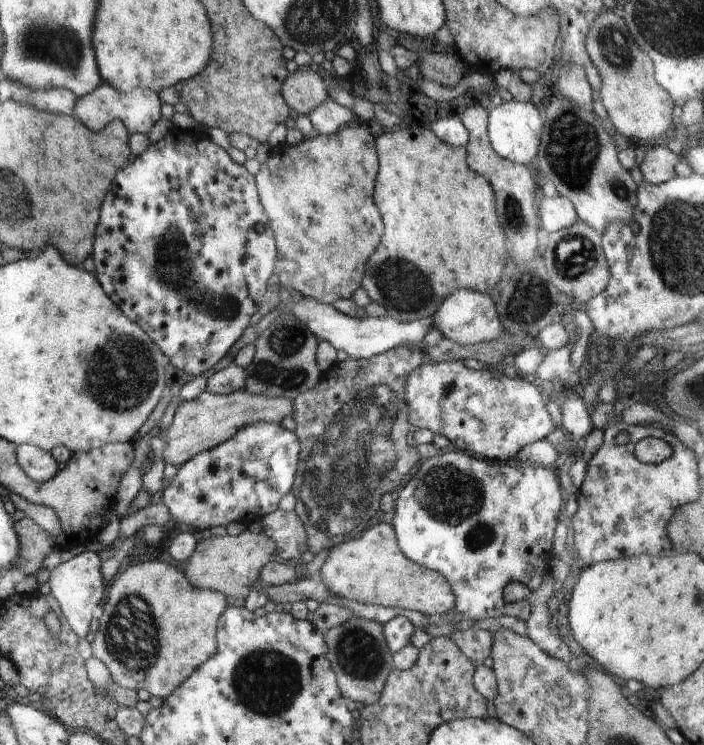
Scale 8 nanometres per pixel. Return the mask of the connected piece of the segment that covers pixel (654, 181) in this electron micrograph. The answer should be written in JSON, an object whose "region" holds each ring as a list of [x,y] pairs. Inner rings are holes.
{"region":[[[655,146],[646,152],[644,160],[639,162],[643,182],[656,186],[671,180],[675,176],[675,166],[680,161],[674,152],[664,146]]]}

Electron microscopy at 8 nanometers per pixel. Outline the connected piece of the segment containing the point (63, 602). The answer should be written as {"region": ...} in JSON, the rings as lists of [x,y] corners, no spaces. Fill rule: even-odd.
{"region":[[[84,550],[78,556],[74,556],[68,562],[62,562],[59,566],[50,570],[50,592],[51,596],[58,601],[59,608],[64,614],[64,618],[68,620],[72,632],[75,632],[80,638],[85,638],[88,634],[88,622],[90,622],[90,614],[96,608],[96,604],[104,598],[104,578],[100,572],[102,560],[98,558],[98,554]],[[74,618],[74,624],[72,623]],[[76,624],[84,624],[84,628],[78,628]]]}

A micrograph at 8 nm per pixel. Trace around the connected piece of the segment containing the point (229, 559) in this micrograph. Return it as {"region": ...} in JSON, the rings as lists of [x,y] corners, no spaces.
{"region":[[[245,531],[238,536],[213,536],[197,542],[196,549],[182,567],[188,584],[224,594],[228,607],[243,608],[246,598],[260,580],[261,569],[274,561],[276,544],[263,533]]]}

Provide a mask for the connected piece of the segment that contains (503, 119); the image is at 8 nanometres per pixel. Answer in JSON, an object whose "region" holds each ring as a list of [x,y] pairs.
{"region":[[[503,102],[488,113],[488,138],[490,146],[500,158],[517,164],[530,164],[538,153],[542,136],[543,121],[532,102]]]}

